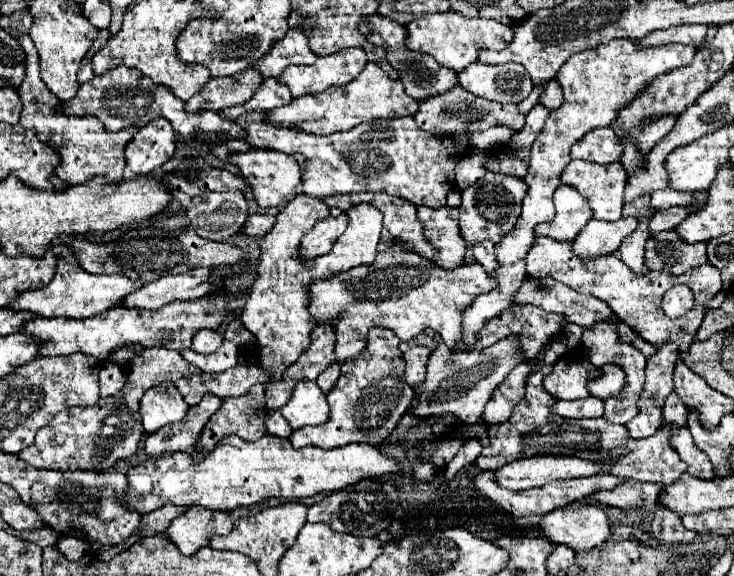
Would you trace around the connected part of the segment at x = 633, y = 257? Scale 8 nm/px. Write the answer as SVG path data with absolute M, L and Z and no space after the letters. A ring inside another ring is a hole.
M642 222L642 226L638 226L638 230L634 230L634 234L630 234L630 238L624 238L624 242L620 244L618 256L620 260L636 274L636 276L646 276L650 270L644 264L644 244L648 240L648 222Z

